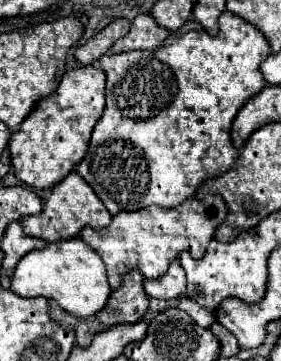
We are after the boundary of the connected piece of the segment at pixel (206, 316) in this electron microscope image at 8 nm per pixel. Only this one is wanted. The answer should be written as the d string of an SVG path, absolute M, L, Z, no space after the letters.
M187 297L179 299L179 307L185 309L191 315L191 319L201 327L211 327L215 323L215 313L211 309L201 309L195 301L191 301Z

